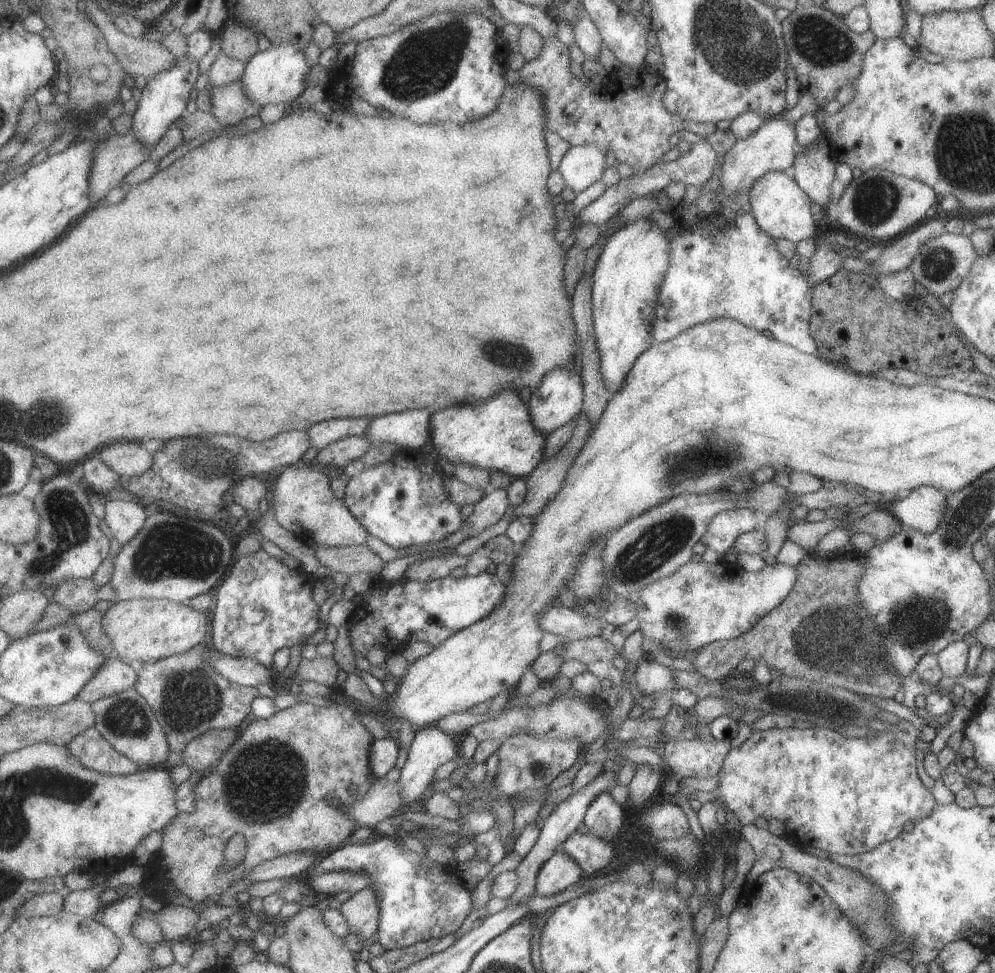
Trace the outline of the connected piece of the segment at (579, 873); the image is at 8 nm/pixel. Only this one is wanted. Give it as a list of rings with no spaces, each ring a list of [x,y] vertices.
[[[560,850],[546,863],[539,876],[538,895],[554,896],[583,882],[586,870],[566,850]]]

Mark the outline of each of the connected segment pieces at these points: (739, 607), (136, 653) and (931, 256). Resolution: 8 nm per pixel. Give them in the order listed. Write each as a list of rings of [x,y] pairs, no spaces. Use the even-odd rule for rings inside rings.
[[[721,560],[717,563],[687,562],[673,572],[648,584],[646,588],[639,590],[636,604],[636,616],[640,623],[639,630],[655,644],[664,646],[663,650],[670,652],[672,656],[684,657],[686,652],[692,652],[718,640],[732,640],[738,638],[744,632],[748,632],[761,618],[764,618],[776,605],[779,605],[792,592],[796,582],[796,567],[776,563],[766,564],[758,572],[744,570],[737,562],[730,563]]]
[[[134,599],[113,605],[104,618],[104,630],[114,642],[115,655],[126,664],[138,666],[182,655],[205,643],[213,632],[209,614],[170,599]]]
[[[944,232],[936,238],[930,238],[922,246],[922,250],[914,258],[911,268],[916,282],[922,284],[930,294],[939,298],[960,286],[960,282],[968,276],[976,258],[978,258],[977,250],[974,248],[970,237]]]

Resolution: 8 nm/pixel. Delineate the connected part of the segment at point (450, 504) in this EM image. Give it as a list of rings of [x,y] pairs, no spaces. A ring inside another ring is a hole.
[[[398,449],[390,461],[367,467],[349,481],[345,503],[373,536],[394,548],[442,542],[456,534],[466,520],[462,507],[448,494],[444,476],[439,465],[426,460],[421,451]]]

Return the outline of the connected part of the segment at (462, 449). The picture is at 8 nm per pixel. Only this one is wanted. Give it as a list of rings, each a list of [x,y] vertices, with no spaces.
[[[504,390],[481,404],[463,404],[435,411],[432,440],[435,450],[454,465],[472,464],[527,480],[546,459],[548,435],[535,427],[531,406],[524,402],[520,392]]]

